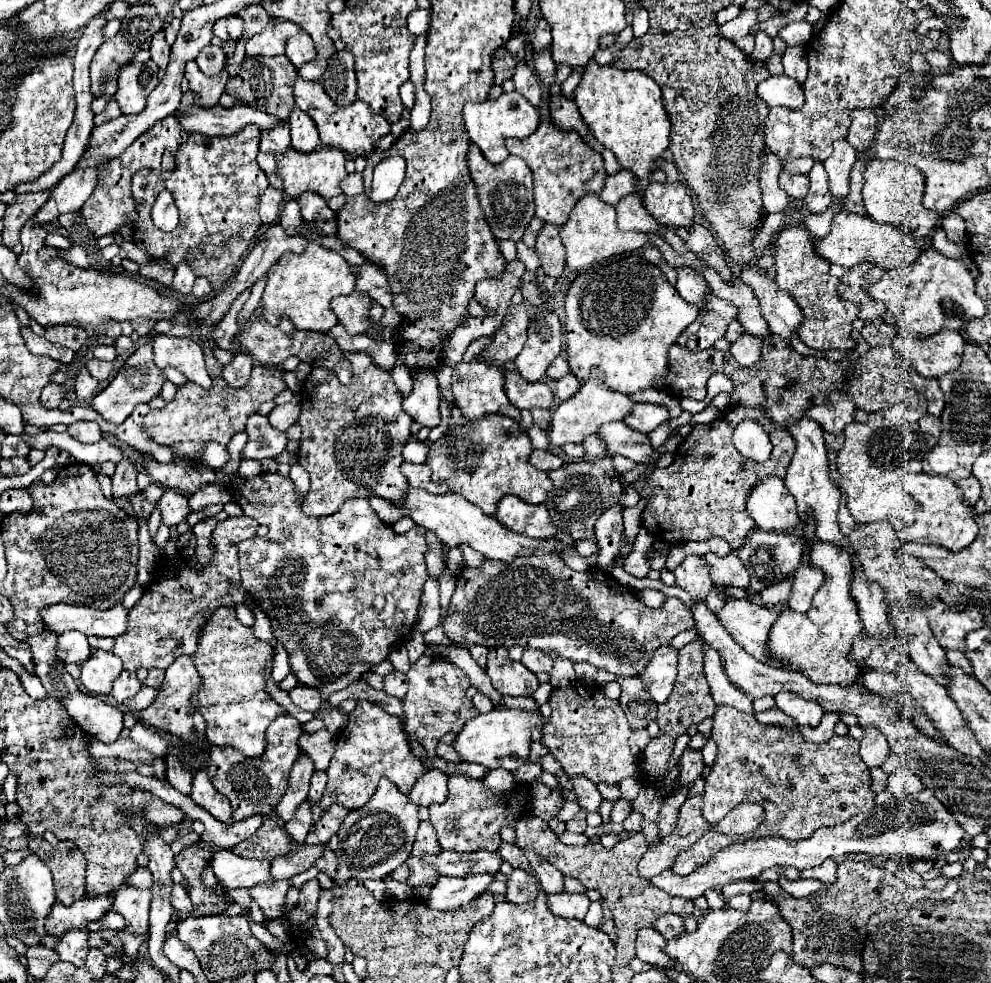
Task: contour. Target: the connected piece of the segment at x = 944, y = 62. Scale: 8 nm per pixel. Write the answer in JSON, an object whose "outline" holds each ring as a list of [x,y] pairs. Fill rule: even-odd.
{"outline":[[[930,51],[926,55],[926,59],[928,59],[932,71],[948,71],[948,67],[950,67],[950,57],[940,51]]]}

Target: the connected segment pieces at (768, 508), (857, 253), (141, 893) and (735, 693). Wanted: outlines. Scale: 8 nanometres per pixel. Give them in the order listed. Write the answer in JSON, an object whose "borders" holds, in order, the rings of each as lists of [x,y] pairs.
{"borders":[[[[764,477],[752,487],[746,509],[764,531],[792,531],[798,527],[796,501],[780,477]]],[[[840,211],[840,215],[832,219],[832,231],[826,235],[826,239],[814,239],[814,251],[822,259],[844,267],[854,267],[858,263],[870,261],[874,265],[880,265],[882,269],[904,267],[922,253],[918,247],[914,247],[912,239],[906,237],[900,229],[890,225],[880,225],[874,223],[870,217],[862,217],[846,211]]],[[[120,887],[114,893],[114,911],[118,911],[124,919],[130,933],[146,933],[148,931],[148,909],[150,909],[152,891],[136,889],[136,887]]],[[[706,649],[706,659],[704,659],[704,673],[712,691],[712,697],[716,701],[716,705],[730,705],[734,709],[740,709],[744,713],[752,713],[752,701],[748,699],[748,695],[744,695],[740,689],[736,689],[720,663],[720,655],[716,655],[714,649]]]]}

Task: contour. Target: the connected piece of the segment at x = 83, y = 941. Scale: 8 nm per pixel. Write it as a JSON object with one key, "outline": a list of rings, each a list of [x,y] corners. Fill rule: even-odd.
{"outline":[[[72,929],[60,937],[56,953],[60,955],[60,961],[68,961],[68,963],[74,963],[76,967],[84,967],[88,949],[90,949],[88,947],[88,931]]]}

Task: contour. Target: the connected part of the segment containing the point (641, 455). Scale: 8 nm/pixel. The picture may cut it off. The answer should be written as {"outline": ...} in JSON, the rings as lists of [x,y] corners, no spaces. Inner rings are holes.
{"outline":[[[622,421],[602,425],[598,435],[606,441],[608,455],[624,455],[640,465],[650,465],[658,459],[658,451],[652,447],[648,435],[630,429]]]}

